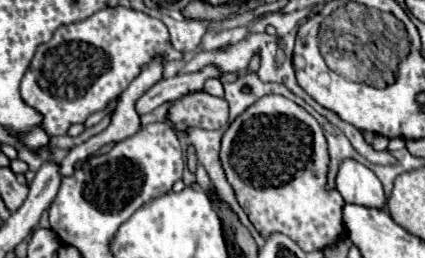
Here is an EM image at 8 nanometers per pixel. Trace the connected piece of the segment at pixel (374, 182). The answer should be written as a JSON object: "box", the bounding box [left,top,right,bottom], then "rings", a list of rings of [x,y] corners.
{"box":[336,159,386,209],"rings":[[[352,159],[342,161],[336,177],[336,189],[340,191],[346,203],[384,209],[386,195],[380,179],[366,165],[358,161]]]}

